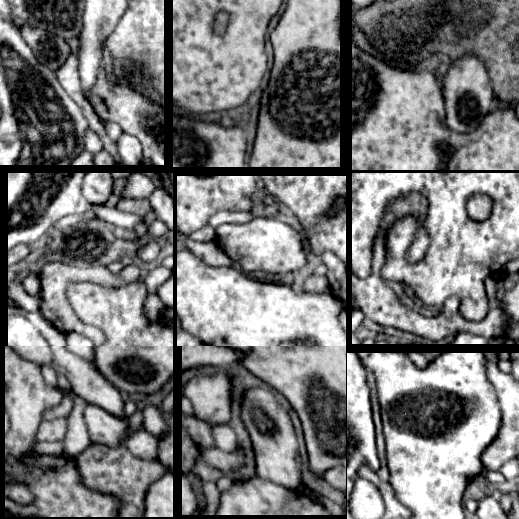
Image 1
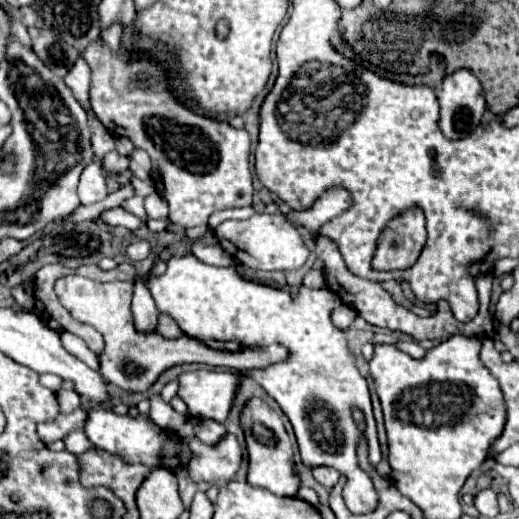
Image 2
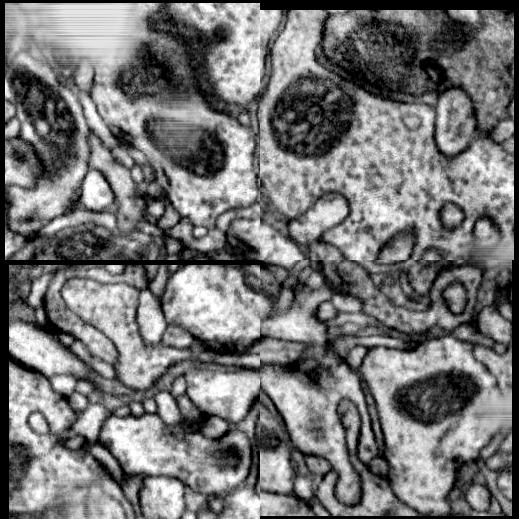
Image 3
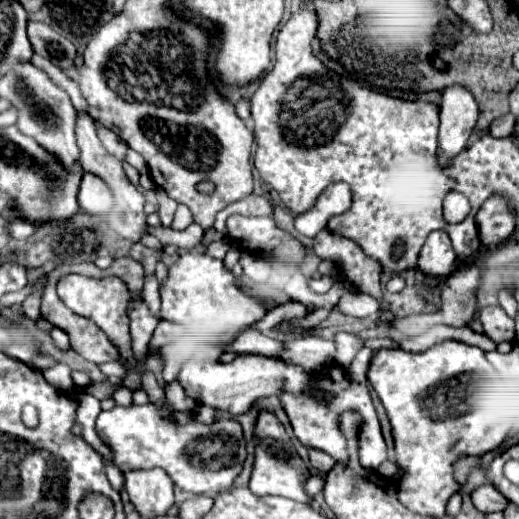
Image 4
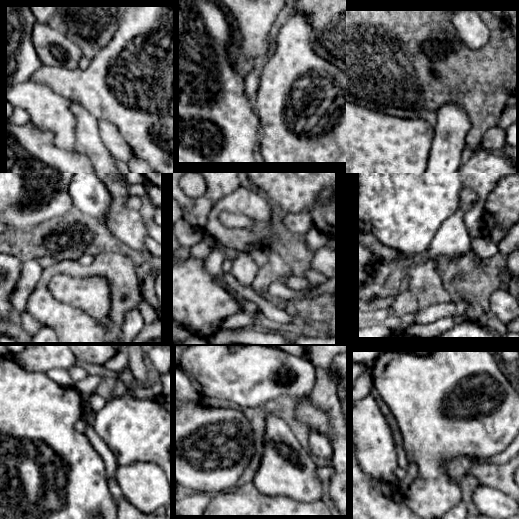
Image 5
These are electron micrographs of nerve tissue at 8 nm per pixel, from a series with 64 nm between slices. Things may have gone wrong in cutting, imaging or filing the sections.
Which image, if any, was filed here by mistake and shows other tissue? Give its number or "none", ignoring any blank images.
none

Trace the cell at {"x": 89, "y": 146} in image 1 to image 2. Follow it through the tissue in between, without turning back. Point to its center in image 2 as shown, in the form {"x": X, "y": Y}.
{"x": 103, "y": 142}

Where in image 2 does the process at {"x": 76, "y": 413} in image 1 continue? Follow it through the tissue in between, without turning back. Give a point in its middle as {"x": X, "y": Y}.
{"x": 76, "y": 443}

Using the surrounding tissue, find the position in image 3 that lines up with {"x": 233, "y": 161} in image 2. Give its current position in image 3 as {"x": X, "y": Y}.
{"x": 238, "y": 163}

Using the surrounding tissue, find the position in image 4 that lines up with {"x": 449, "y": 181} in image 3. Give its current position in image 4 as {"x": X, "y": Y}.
{"x": 454, "y": 172}

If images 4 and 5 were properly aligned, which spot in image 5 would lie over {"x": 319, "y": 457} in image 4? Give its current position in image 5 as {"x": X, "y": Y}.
{"x": 322, "y": 452}

